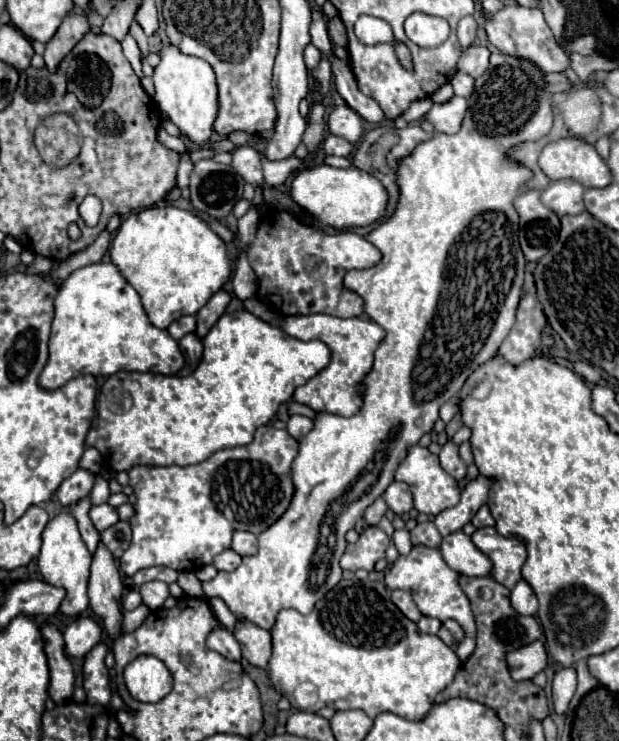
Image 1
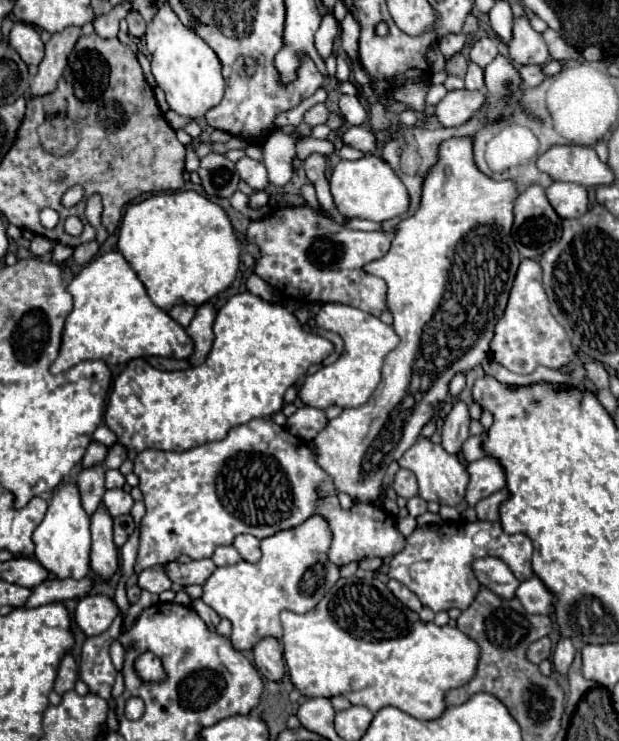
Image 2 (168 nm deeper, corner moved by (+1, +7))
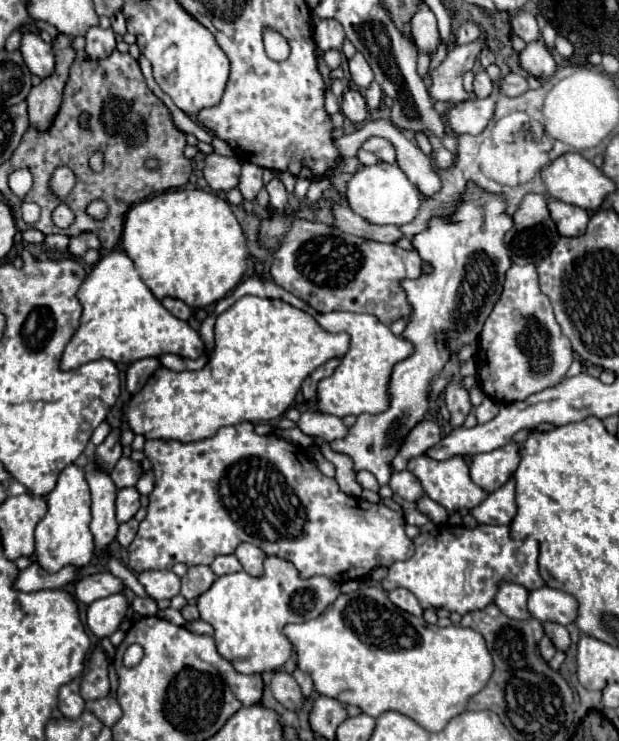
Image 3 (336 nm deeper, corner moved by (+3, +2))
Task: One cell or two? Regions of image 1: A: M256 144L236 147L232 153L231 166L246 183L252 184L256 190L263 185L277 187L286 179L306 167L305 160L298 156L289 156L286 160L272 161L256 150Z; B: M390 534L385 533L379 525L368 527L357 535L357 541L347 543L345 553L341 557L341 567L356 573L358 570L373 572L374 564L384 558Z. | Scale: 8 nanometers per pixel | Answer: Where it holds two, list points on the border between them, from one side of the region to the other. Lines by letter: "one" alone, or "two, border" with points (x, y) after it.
A: two, border (261, 154), (260, 163), (265, 184)
B: one

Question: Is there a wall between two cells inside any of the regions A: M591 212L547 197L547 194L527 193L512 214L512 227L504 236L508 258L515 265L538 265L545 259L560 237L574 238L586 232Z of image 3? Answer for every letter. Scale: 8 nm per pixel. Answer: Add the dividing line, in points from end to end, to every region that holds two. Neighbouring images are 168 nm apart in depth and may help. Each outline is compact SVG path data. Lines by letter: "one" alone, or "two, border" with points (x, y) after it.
A: two, border (548, 197), (546, 202), (547, 209), (560, 236)

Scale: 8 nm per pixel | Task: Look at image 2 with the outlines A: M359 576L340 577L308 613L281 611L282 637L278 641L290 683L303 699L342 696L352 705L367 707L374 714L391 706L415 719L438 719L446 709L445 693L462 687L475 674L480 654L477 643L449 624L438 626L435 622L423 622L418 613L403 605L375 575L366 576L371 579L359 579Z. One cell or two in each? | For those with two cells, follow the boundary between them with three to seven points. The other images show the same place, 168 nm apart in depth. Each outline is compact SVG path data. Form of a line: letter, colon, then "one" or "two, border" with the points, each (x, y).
A: one

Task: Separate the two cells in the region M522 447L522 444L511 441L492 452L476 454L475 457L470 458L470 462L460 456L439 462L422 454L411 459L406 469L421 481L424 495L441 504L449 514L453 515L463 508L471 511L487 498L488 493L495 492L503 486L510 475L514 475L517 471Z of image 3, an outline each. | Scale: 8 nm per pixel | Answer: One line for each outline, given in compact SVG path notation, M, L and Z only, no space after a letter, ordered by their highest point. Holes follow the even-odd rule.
M511 441L497 450L476 454L470 458L470 475L473 482L488 493L498 490L510 475L516 473L522 447L522 444Z
M422 454L411 459L406 469L421 481L424 495L441 504L451 515L463 508L471 511L472 508L481 504L488 496L488 492L471 479L469 460L464 457L454 456L449 460L439 462Z

